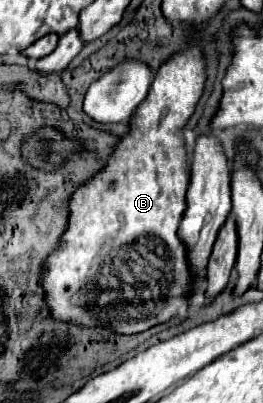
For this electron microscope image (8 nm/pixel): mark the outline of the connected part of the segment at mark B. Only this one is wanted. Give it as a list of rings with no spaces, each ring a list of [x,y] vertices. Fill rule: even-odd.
[[[188,49],[162,65],[148,97],[138,105],[130,119],[132,133],[116,147],[108,165],[70,199],[72,225],[62,237],[62,245],[48,257],[42,277],[52,315],[62,321],[74,321],[86,327],[108,327],[114,333],[142,333],[186,307],[190,273],[186,267],[186,249],[176,235],[180,217],[186,209],[186,151],[178,137],[186,119],[192,115],[204,87],[204,65],[200,49]]]

